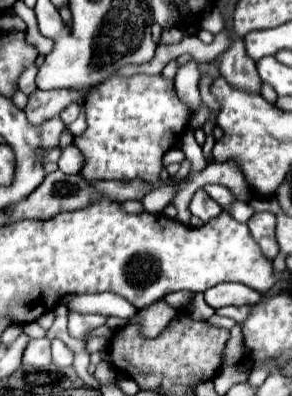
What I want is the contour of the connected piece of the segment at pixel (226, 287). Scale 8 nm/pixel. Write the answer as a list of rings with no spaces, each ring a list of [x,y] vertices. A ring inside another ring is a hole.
[[[218,283],[204,293],[204,299],[210,307],[218,309],[226,305],[254,305],[262,299],[262,293],[242,283]]]

